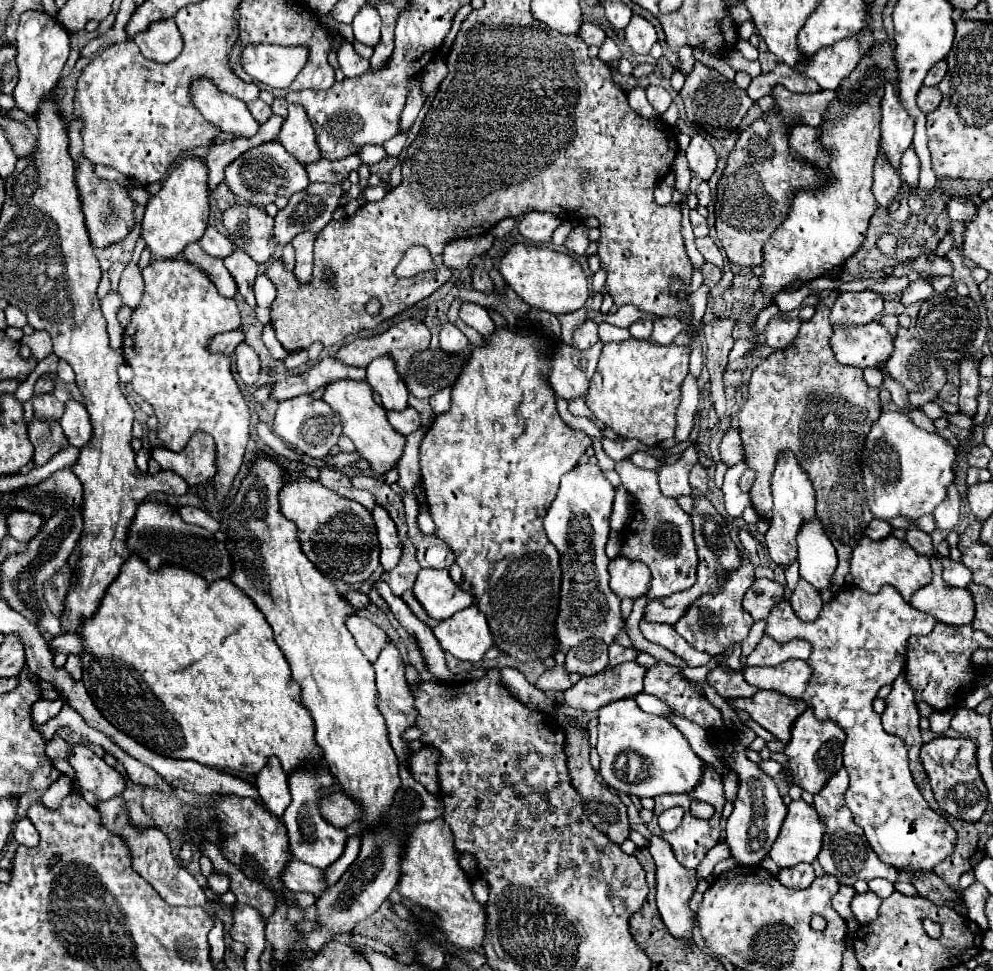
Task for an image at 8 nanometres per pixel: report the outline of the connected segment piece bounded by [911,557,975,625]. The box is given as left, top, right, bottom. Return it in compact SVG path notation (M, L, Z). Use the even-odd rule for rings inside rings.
M931 557L933 581L921 587L913 597L911 605L921 609L941 623L947 625L969 625L975 617L973 597L967 589L951 587L943 581L943 563L939 557Z

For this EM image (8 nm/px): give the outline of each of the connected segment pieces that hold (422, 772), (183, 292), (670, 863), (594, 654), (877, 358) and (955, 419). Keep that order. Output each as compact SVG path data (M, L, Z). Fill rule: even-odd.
M423 747L421 751L411 755L409 769L415 781L419 781L429 793L439 795L439 779L437 779L437 763L439 763L439 751L435 747Z
M183 259L153 261L141 273L145 281L145 295L137 309L133 309L131 323L125 329L123 337L123 353L135 373L131 385L147 403L153 405L155 415L159 419L157 435L167 445L167 449L183 451L195 431L205 431L215 439L217 475L213 481L217 483L217 497L223 499L243 463L245 447L249 441L249 407L231 375L229 357L213 355L207 345L213 335L227 333L241 325L239 309L233 299L219 295L215 285L205 277L201 269L197 269L195 265L191 267Z
M651 837L651 847L649 847L655 865L657 865L657 907L661 913L663 923L667 925L669 933L683 941L685 945L695 945L693 941L693 923L695 923L695 913L689 909L689 899L693 897L693 893L697 891L697 871L695 869L687 869L683 867L675 855L671 845L667 845L667 841L663 841L661 837Z
M583 641L567 653L565 669L567 673L579 673L581 677L589 677L601 673L609 665L607 645L603 641Z
M873 321L855 329L835 329L831 347L843 365L879 369L893 353L893 337L879 321Z
M955 413L955 415L947 415L947 419L949 419L949 423L957 425L957 427L961 427L961 429L967 429L967 431L973 431L973 427L975 427L973 419L967 417L967 415L959 415L959 413Z

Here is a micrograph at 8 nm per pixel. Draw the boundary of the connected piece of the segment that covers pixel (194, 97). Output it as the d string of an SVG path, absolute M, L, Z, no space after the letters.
M207 77L193 79L189 91L191 101L201 111L201 115L207 117L207 121L219 127L221 131L241 137L251 137L257 133L259 125L251 117L247 105L241 99L219 91L211 79Z

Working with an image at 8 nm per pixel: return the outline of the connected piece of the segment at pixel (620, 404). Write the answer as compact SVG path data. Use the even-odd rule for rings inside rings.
M639 339L607 343L591 379L585 399L587 407L621 439L639 439L649 447L671 439L675 433L675 411L681 401L681 383L689 373L689 353L691 347L663 347Z

